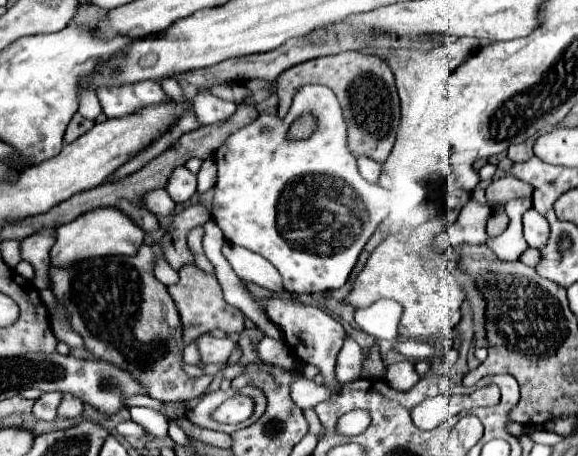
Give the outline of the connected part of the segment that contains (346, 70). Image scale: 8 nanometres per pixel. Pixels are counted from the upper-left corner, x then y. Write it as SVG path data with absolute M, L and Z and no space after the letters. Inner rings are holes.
M344 51L330 57L320 57L314 61L306 61L302 65L294 65L294 69L288 69L278 77L278 117L284 117L292 105L292 99L296 91L304 85L320 83L330 87L342 105L346 127L348 127L348 149L354 157L370 157L378 163L384 163L390 155L390 149L394 145L398 121L400 121L400 99L394 85L394 75L386 61L382 61L376 55L364 55L360 51ZM392 113L392 121L388 119Z

